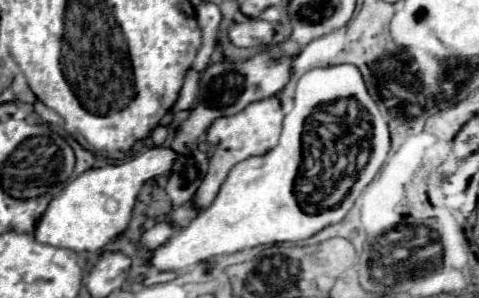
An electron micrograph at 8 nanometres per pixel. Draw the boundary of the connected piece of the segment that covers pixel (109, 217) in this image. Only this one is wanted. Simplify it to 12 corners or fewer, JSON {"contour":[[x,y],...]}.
{"contour":[[151,147],[89,169],[55,197],[35,237],[101,251],[129,227],[143,183],[177,153]]}

